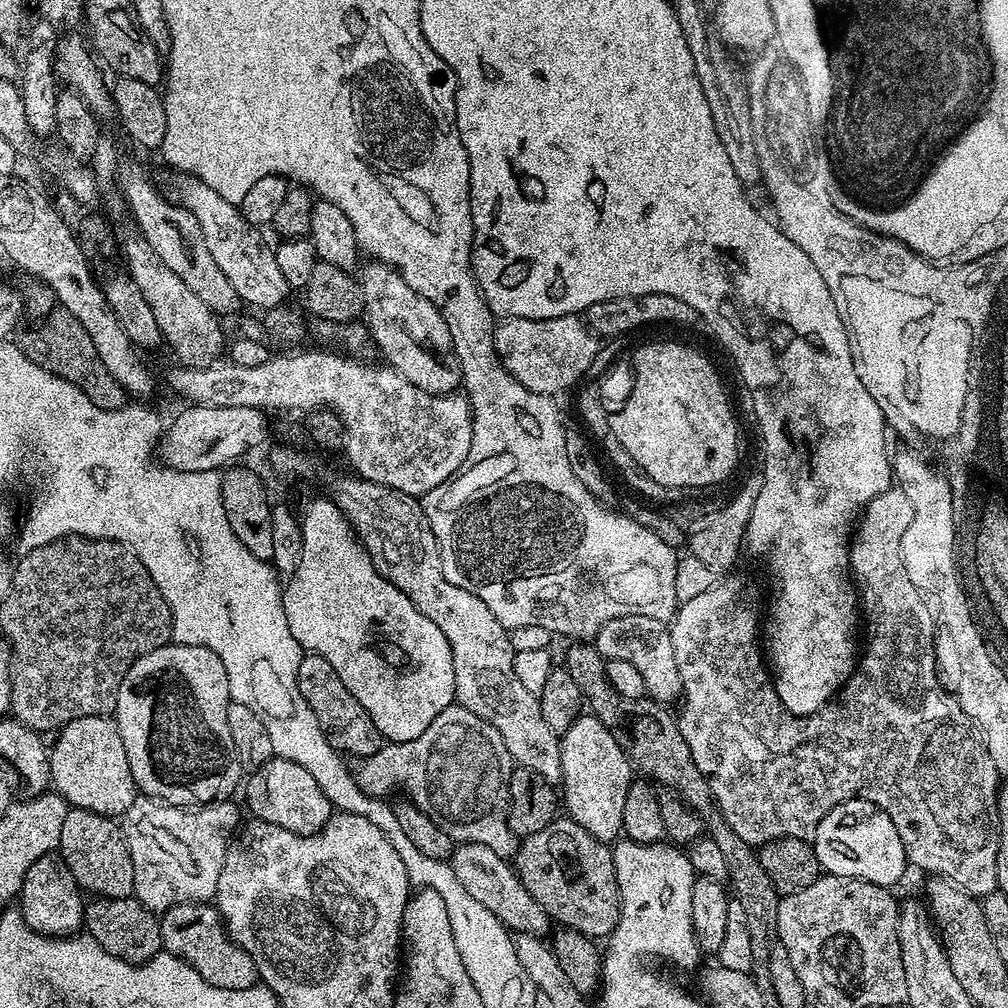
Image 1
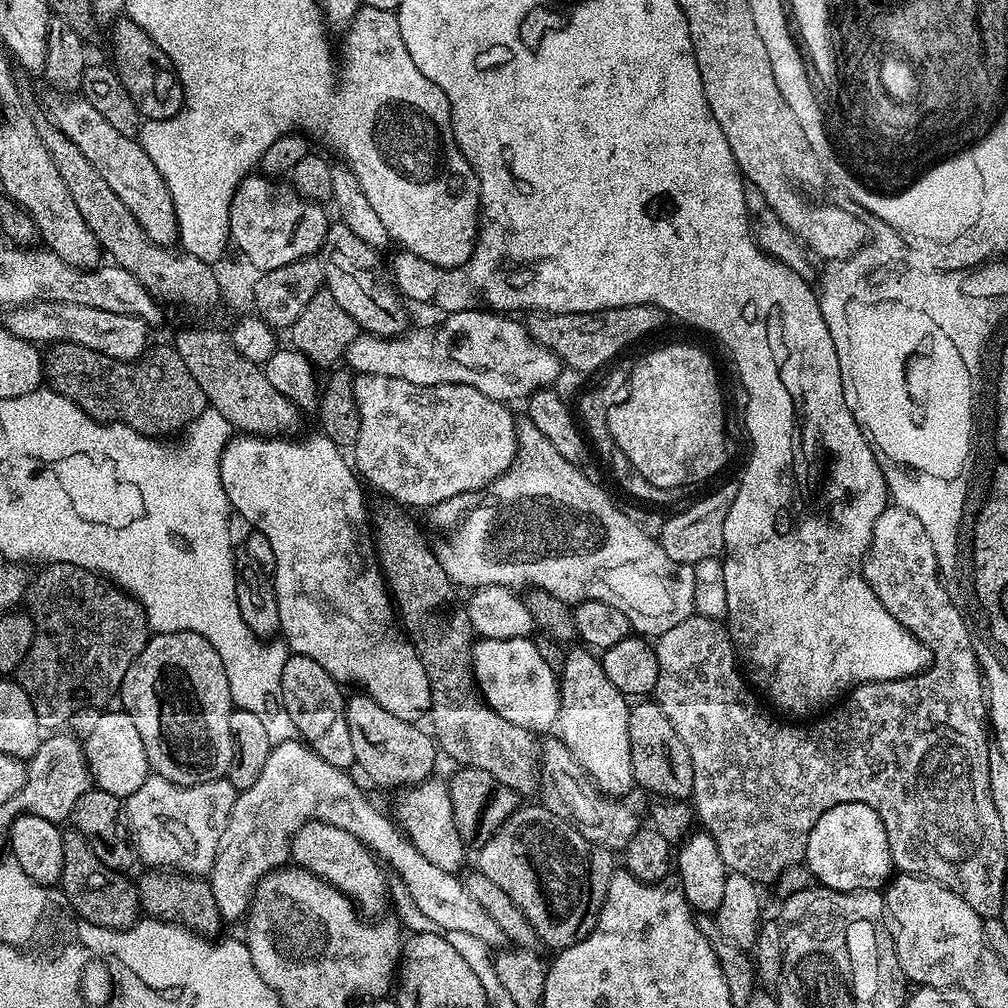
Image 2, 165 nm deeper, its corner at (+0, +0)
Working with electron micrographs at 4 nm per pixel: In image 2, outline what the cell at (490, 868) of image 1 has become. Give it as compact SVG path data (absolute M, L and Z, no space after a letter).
M439 778L424 780L420 784L403 789L397 796L400 797L396 800L395 819L413 846L420 851L422 858L434 862L438 870L459 873L464 864L466 845L460 837L460 831L456 829L447 783Z

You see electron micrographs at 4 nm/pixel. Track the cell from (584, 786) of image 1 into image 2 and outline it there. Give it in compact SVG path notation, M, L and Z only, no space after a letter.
M584 646L576 647L567 649L568 656L563 657L564 668L558 672L558 739L564 743L566 750L574 754L578 766L582 766L582 770L604 795L624 798L636 784L630 762L630 704L618 690L618 686L614 686L614 682L606 678L606 670L597 653Z

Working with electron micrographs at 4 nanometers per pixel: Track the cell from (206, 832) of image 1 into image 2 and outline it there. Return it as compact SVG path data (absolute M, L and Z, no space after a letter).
M150 774L146 778L146 782L142 782L142 786L138 786L138 790L134 790L134 794L130 794L126 798L126 819L131 835L134 837L134 843L136 845L136 855L141 861L145 860L145 865L151 866L156 870L175 870L185 873L189 876L202 876L207 877L211 873L214 862L216 861L216 855L220 849L220 839L222 834L226 830L226 822L230 818L230 810L234 810L234 802L238 795L238 789L230 783L227 778L222 780L211 780L210 782L202 782L201 784L195 784L194 786L182 786L181 784L175 784L170 782L166 778Z

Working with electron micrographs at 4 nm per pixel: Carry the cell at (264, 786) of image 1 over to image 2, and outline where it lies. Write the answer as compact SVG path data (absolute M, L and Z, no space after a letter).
M309 820L294 834L291 859L299 867L349 896L365 917L383 917L387 913L384 911L390 908L390 880L384 877L385 869L381 861L369 852L364 843L354 838L354 834L338 830L338 826Z

